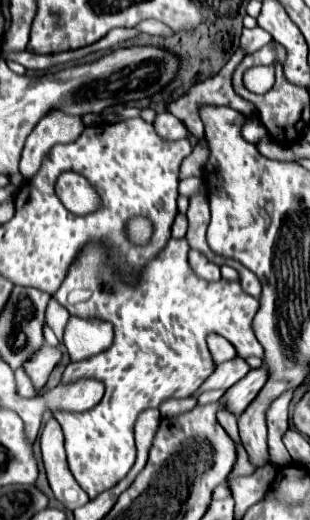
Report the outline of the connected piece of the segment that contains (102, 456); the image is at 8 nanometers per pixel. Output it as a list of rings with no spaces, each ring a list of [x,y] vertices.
[[[184,237],[170,239],[166,247],[136,273],[136,283],[128,283],[126,273],[112,267],[114,257],[110,245],[92,241],[78,253],[60,289],[54,293],[54,299],[60,305],[64,305],[70,315],[82,319],[108,321],[114,327],[114,341],[110,349],[106,349],[104,353],[92,359],[86,359],[84,363],[70,363],[62,375],[62,383],[72,383],[78,381],[80,377],[102,381],[106,385],[106,393],[102,401],[96,407],[82,413],[54,411],[54,419],[62,425],[64,431],[68,465],[72,461],[70,471],[90,499],[114,487],[134,465],[134,457],[136,457],[134,423],[138,415],[146,409],[160,407],[160,403],[164,403],[166,399],[190,397],[204,383],[204,379],[214,371],[214,361],[206,347],[206,337],[210,333],[218,333],[224,339],[228,339],[236,347],[240,357],[252,357],[252,355],[262,357],[262,345],[258,343],[252,331],[252,321],[258,311],[258,301],[252,295],[244,293],[238,281],[220,279],[208,283],[204,279],[198,279],[188,265],[188,249],[190,247]]]

